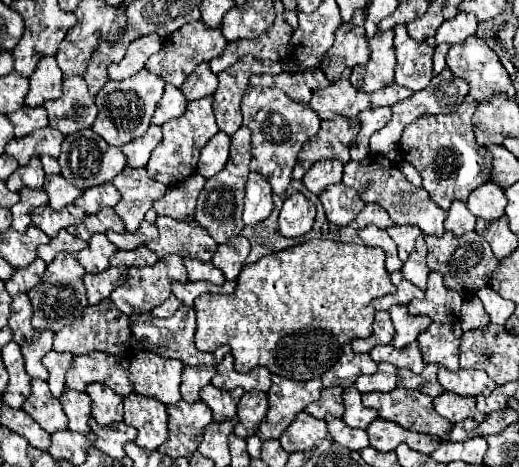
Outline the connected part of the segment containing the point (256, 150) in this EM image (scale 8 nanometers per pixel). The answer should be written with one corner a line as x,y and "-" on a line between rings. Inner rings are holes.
250,86
246,88
246,94
242,98
242,116
244,116
242,124
248,128
248,120
250,120
252,126
250,172
258,172
260,176
264,176
270,182
272,192
284,196
292,182
292,168
296,164
298,152
302,150
304,142
308,142
320,130
318,114
314,114
308,104
298,104
290,100
284,92
278,92
276,88
270,88
262,98
262,90
-
248,100
254,100
256,104
248,108

